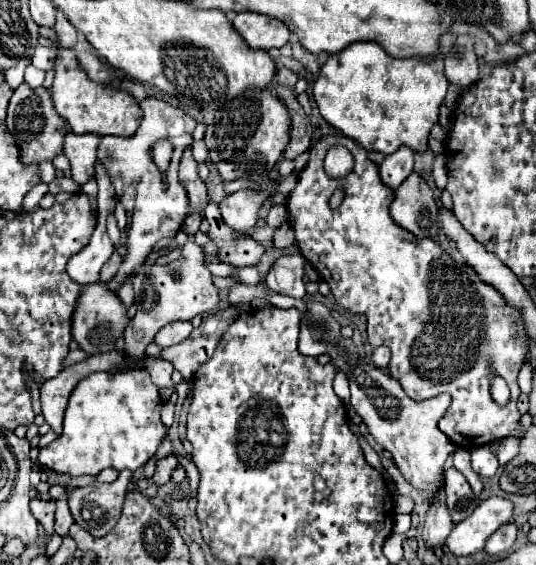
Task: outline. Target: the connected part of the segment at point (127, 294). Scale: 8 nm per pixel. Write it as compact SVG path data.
M129 277L119 289L117 289L117 295L121 297L121 301L125 305L133 305L133 277Z

